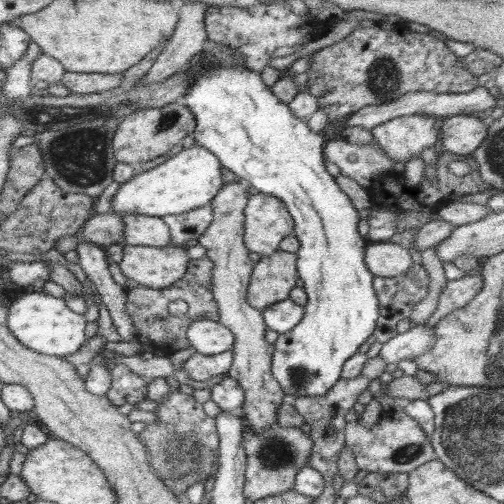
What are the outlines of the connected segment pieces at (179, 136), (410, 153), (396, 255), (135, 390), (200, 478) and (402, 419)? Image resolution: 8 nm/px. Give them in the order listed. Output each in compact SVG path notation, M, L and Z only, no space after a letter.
M170 102L160 108L142 108L125 116L120 124L116 125L112 146L117 162L134 164L134 162L148 162L158 156L169 153L172 147L194 131L196 117L192 111L182 103Z
M426 114L398 116L370 128L377 144L400 167L438 142L436 118Z
M369 242L365 262L372 275L382 278L398 277L413 266L408 249L392 242Z
M115 364L110 370L112 375L112 384L107 390L106 396L114 405L122 406L126 402L130 404L139 403L147 399L147 382L146 378L130 370L124 364Z
M169 390L160 400L156 400L154 413L158 420L146 424L146 429L136 434L144 445L148 447L148 463L152 465L155 474L158 474L166 483L166 487L180 496L186 494L188 486L194 483L204 483L209 477L215 476L218 469L219 436L215 428L214 418L208 417L202 408L202 403L195 400L194 396L180 392L180 390Z
M383 409L378 424L370 429L358 421L346 424L345 444L350 447L361 474L367 473L412 473L418 466L437 458L430 438L424 433L420 423L406 412Z

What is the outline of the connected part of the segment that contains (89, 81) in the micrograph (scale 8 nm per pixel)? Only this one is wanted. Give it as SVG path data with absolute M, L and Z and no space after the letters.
M66 71L62 78L64 84L72 94L83 95L95 92L109 91L120 86L123 73L98 74L98 73L75 73Z

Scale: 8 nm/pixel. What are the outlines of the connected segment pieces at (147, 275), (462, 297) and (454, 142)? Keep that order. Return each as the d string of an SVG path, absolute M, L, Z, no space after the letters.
M170 245L157 248L156 246L131 246L123 248L124 258L117 264L119 270L131 281L152 289L162 289L172 286L184 277L189 264L186 247Z
M476 272L466 274L458 280L448 281L444 289L440 291L437 309L426 320L425 328L433 329L442 317L466 306L475 297L475 294L482 290L482 286L484 286L484 280Z
M473 115L446 117L441 128L444 150L456 155L471 155L486 138L487 127Z

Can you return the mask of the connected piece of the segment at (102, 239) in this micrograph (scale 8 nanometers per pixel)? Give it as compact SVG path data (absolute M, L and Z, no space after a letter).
M116 212L98 213L95 216L92 215L81 231L76 232L73 236L60 238L54 248L64 255L65 252L76 250L80 242L91 243L105 249L113 243L125 245L123 231L123 223Z

